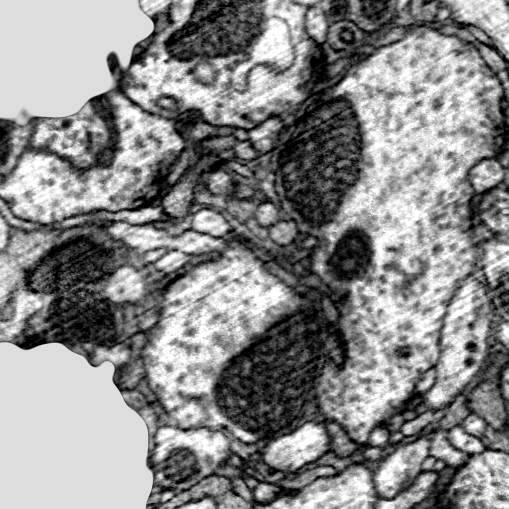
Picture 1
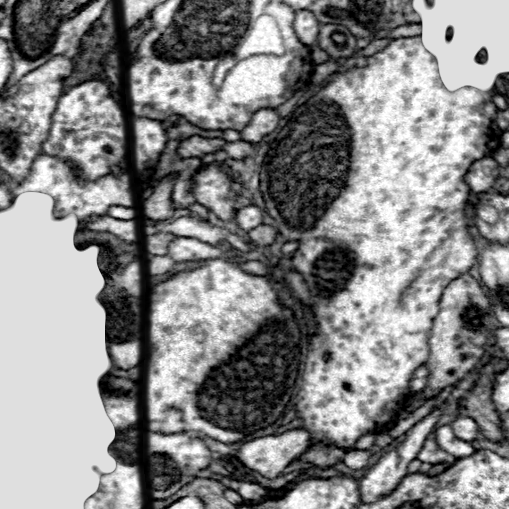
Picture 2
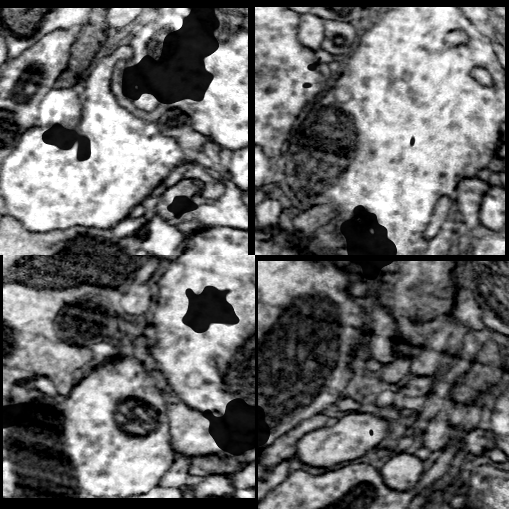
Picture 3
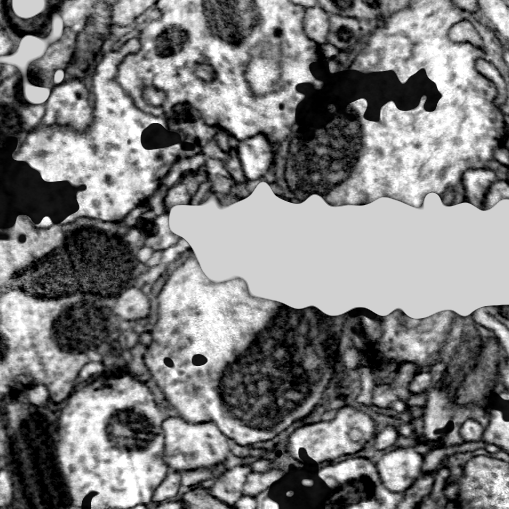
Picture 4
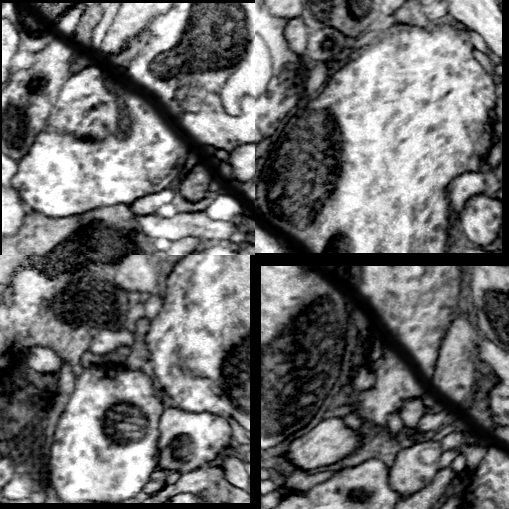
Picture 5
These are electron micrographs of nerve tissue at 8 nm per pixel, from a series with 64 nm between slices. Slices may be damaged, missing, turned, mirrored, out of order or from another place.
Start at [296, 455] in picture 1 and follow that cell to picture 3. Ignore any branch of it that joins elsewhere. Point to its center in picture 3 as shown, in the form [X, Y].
[356, 434]

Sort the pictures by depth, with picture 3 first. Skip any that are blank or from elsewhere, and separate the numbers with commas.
3, 4, 5, 1, 2

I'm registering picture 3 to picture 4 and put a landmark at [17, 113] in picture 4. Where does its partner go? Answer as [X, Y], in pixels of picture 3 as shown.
[10, 120]

